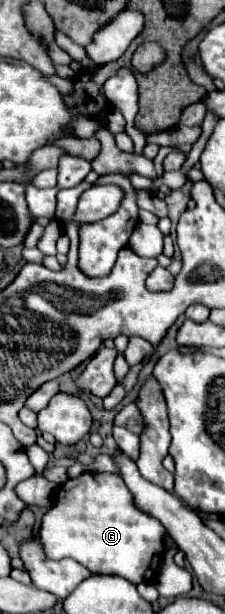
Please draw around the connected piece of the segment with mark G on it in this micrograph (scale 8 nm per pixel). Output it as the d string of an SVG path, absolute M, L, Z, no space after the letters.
M86 472L64 483L54 507L44 513L38 535L46 557L70 557L92 573L120 575L134 585L150 583L156 577L164 553L164 527L138 509L122 477L110 473Z

